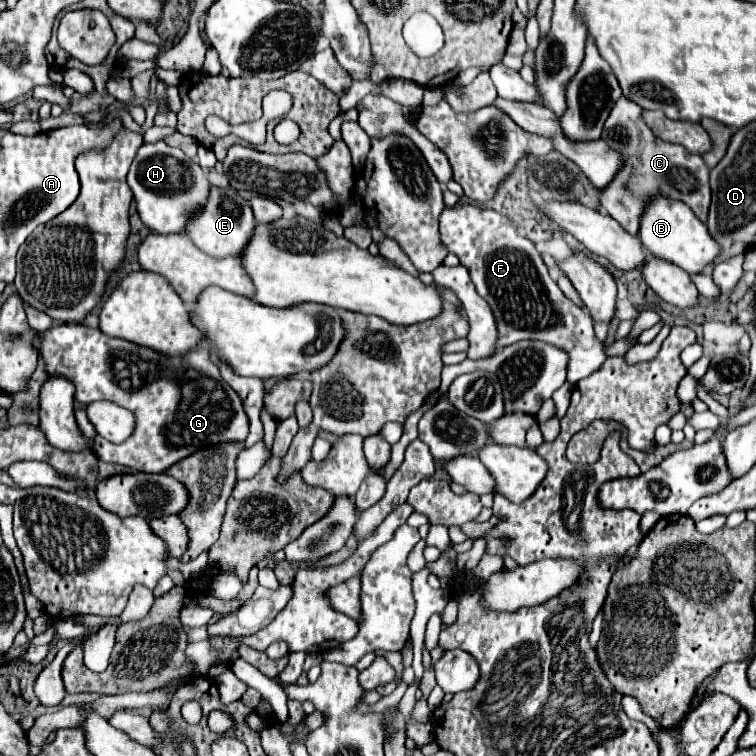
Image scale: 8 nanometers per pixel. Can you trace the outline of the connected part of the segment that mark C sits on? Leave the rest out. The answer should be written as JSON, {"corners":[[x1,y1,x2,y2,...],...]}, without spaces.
{"corners":[[620,97,620,101,614,105,610,117,604,123,602,141,606,141,612,149,622,151,628,157,624,169,616,175,616,181,604,187,604,193,600,195,602,207,622,225,622,229,626,229,630,235,638,235,640,213,644,211,644,203,648,203,648,197,652,195,664,195,684,201,694,211,694,215,702,223,706,223,710,207,710,169,704,165,698,153,690,153,682,145,664,143,654,137,654,133,642,121,640,105,628,101,626,97]]}

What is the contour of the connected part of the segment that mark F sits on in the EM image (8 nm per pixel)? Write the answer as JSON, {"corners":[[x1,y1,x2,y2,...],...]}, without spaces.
{"corners":[[458,201,440,215,440,235,448,251,458,255,460,263,468,269,478,295,488,301,496,317,498,349,522,339,556,345,570,357,568,381,572,385,602,367,606,361,606,347,594,335,592,317,564,297,556,281,552,281,534,243,522,237,508,217,494,209]]}

